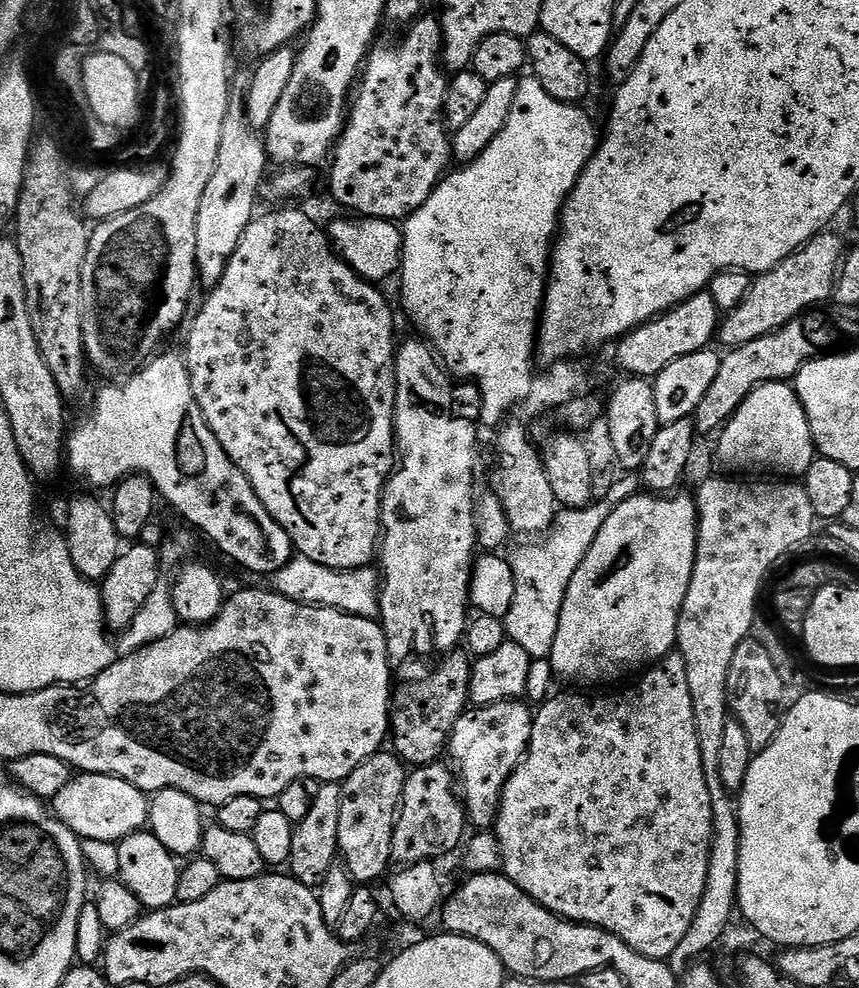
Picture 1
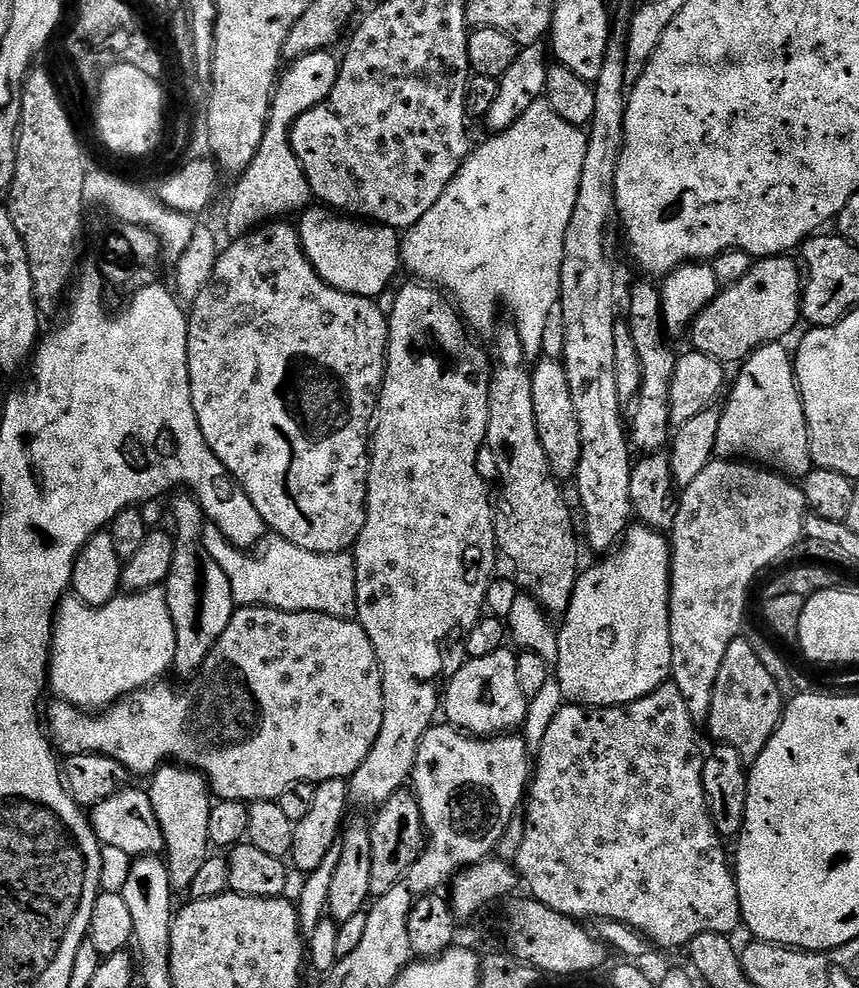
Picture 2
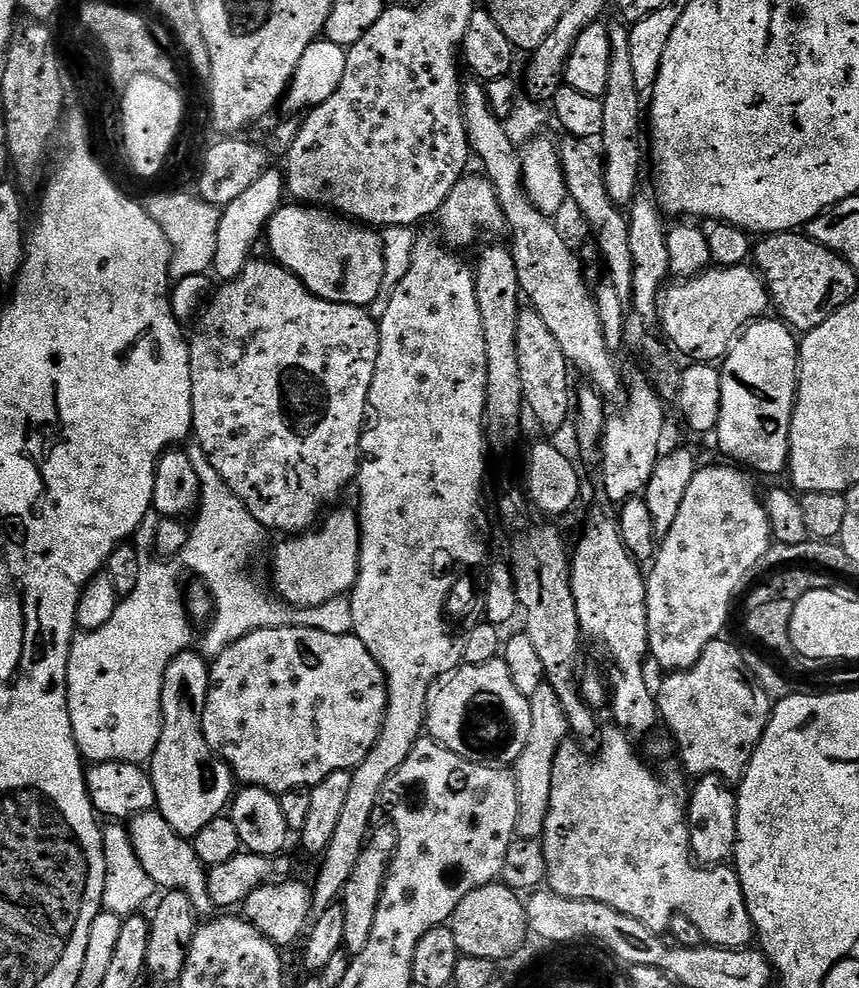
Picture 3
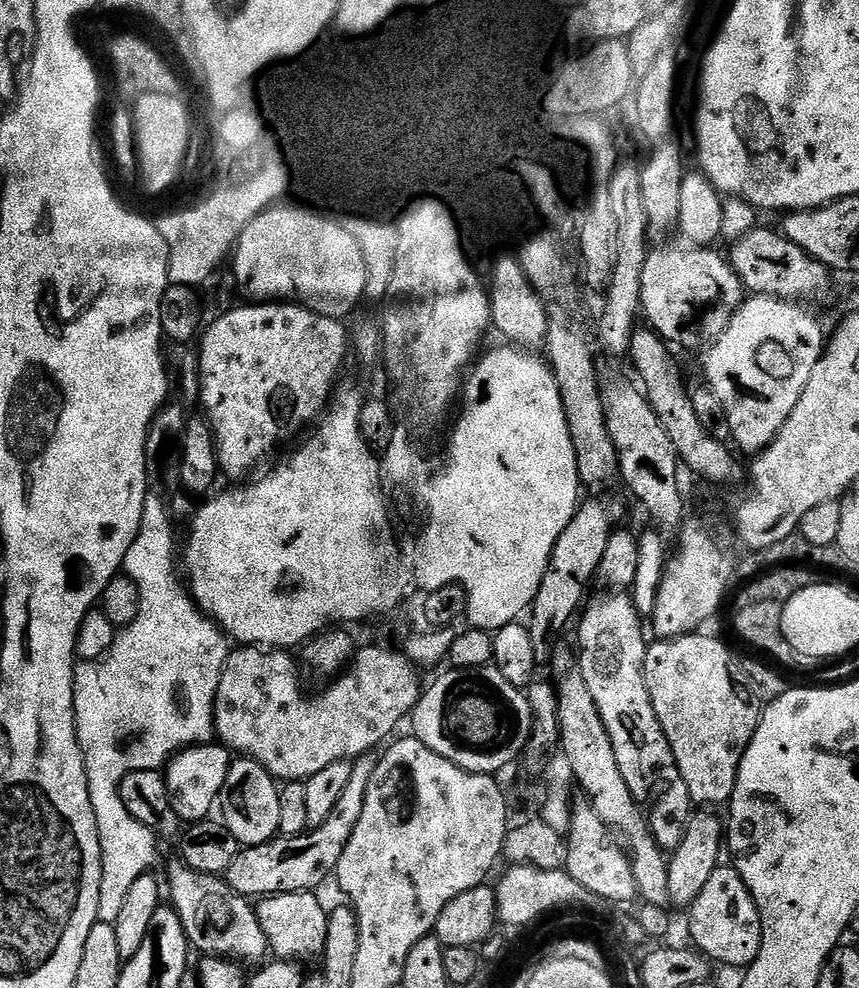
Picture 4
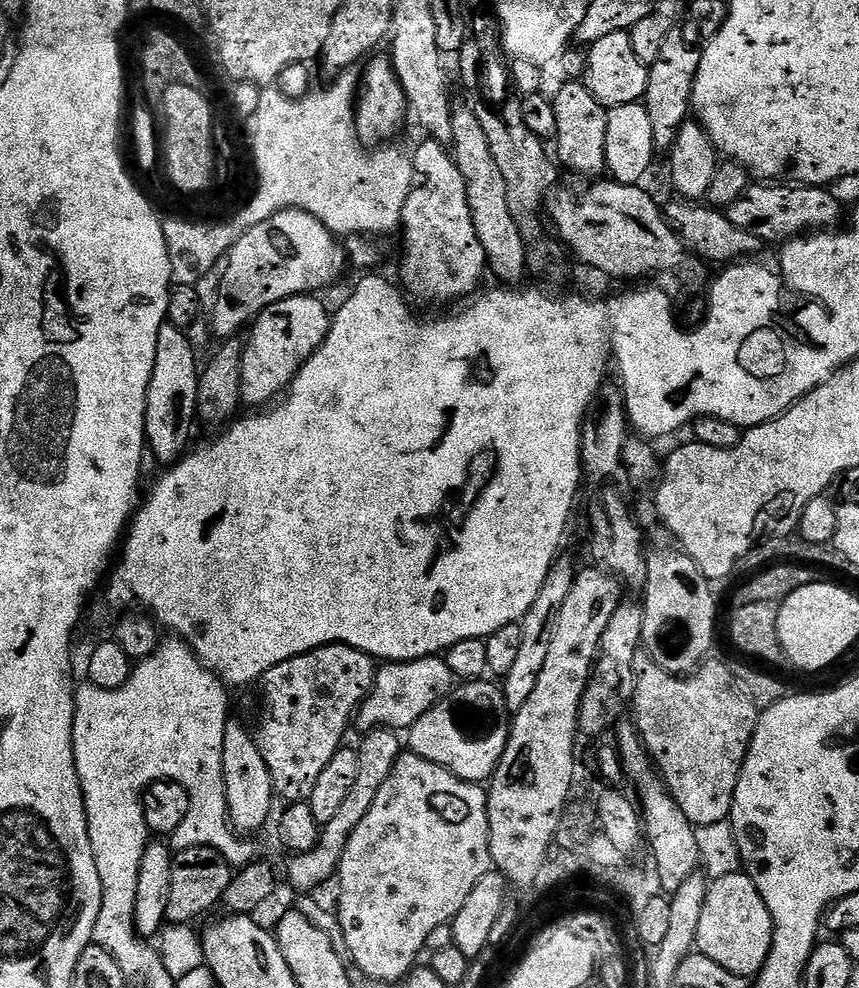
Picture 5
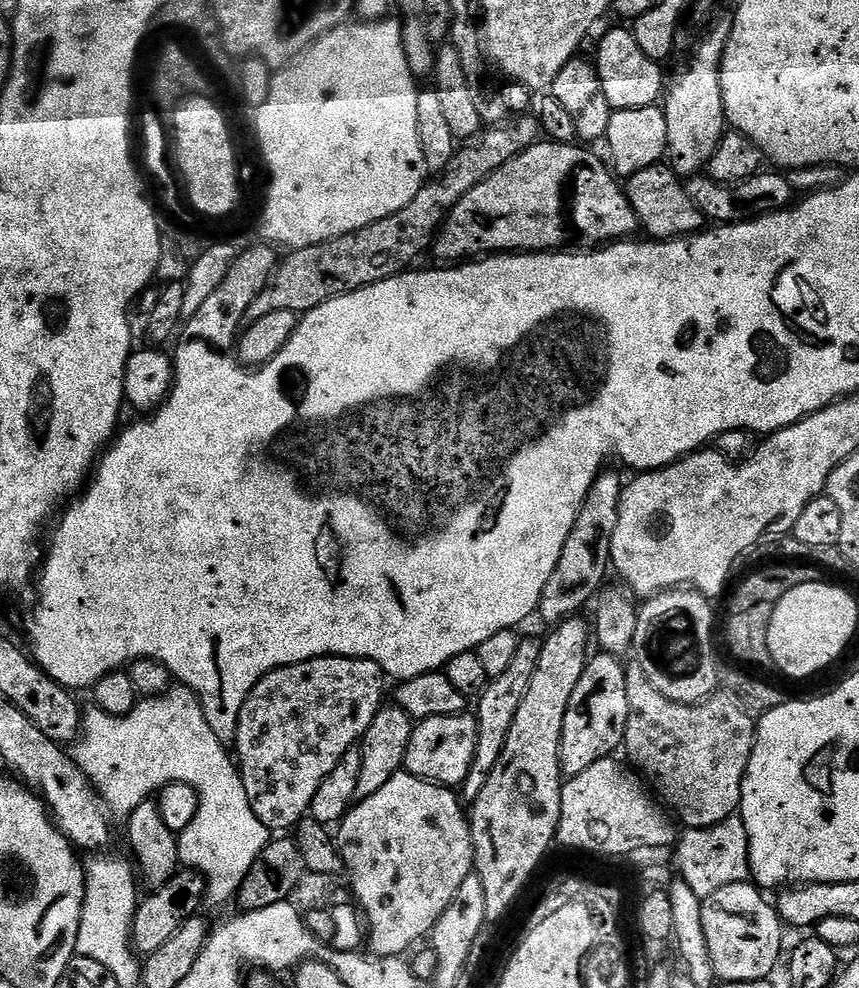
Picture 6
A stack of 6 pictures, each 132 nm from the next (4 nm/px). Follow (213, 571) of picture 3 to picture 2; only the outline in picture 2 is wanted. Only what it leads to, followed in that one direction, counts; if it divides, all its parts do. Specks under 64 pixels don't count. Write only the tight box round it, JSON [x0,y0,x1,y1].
[202,526,358,620]

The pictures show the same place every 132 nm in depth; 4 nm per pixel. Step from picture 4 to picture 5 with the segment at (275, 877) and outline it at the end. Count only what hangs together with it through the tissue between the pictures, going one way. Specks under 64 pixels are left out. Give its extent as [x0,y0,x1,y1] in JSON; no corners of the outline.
[288,728,402,892]

